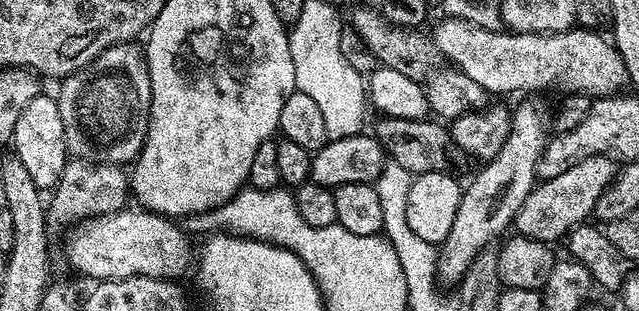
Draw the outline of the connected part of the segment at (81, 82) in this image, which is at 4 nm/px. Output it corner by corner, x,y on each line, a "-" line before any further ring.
134,42
115,44
58,85
59,116
68,156
96,163
130,164
138,159
151,121
147,57

